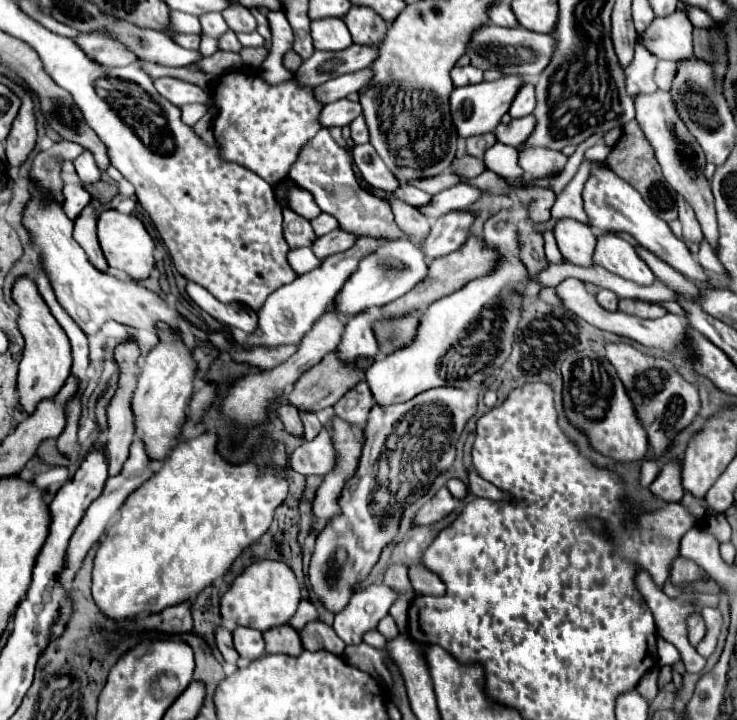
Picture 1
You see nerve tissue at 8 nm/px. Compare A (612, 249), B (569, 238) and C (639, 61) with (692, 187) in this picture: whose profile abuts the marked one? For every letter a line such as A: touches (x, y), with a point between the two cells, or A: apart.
A: apart
B: apart
C: touches (645, 94)

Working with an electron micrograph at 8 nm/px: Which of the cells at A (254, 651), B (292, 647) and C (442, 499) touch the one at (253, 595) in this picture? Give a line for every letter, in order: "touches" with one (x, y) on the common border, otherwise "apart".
A: touches (248, 627)
B: touches (274, 626)
C: apart

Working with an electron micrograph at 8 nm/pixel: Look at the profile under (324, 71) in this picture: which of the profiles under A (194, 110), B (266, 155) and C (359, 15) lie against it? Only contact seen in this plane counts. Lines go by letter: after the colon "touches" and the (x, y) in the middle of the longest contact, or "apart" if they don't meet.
A: apart
B: touches (301, 85)
C: touches (366, 45)

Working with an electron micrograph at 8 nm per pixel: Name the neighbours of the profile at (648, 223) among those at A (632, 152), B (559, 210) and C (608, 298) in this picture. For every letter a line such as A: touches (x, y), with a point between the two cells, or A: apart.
A: touches (636, 191)
B: touches (582, 194)
C: apart

